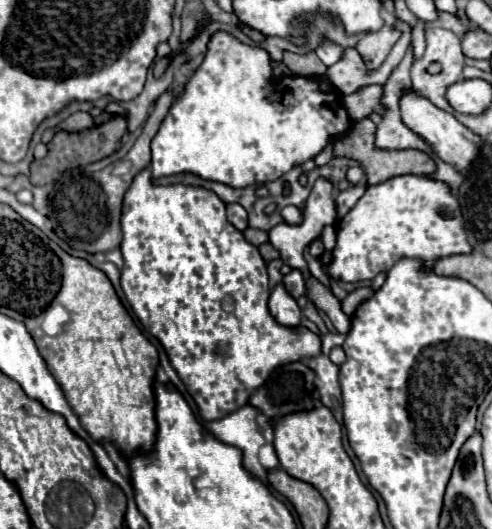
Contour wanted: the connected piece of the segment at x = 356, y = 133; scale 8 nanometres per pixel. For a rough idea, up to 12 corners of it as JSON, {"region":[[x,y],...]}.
{"region":[[354,121],[334,141],[336,157],[352,157],[370,185],[406,173],[436,173],[418,149],[376,149],[376,125]]}

